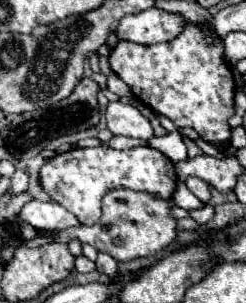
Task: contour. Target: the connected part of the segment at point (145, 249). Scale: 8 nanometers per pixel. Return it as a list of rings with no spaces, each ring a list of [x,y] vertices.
[[[111,190],[103,198],[103,216],[97,224],[85,226],[79,224],[75,228],[67,230],[55,230],[45,236],[49,236],[53,242],[69,244],[71,240],[79,240],[83,244],[91,244],[97,252],[105,252],[117,262],[129,262],[135,258],[149,258],[155,252],[169,246],[177,236],[175,218],[169,216],[173,200],[155,200],[155,196],[147,196],[143,192],[131,192],[131,190]]]

